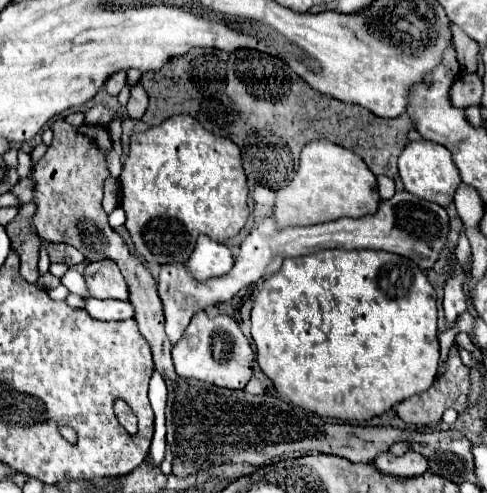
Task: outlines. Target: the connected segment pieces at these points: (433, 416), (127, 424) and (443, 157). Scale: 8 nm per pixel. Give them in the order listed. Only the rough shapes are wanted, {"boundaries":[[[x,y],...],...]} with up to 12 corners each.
{"boundaries":[[[452,345],[444,377],[400,405],[408,425],[430,425],[468,405],[470,369]],[[124,401],[114,403],[120,425],[136,435],[136,415]],[[412,141],[398,159],[408,193],[446,207],[460,185],[442,145]]]}

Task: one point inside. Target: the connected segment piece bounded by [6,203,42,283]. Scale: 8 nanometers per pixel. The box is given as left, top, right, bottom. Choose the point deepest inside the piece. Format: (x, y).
(25, 241)

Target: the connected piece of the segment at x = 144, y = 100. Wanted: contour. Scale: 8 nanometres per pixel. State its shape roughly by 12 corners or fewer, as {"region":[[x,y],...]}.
{"region":[[132,87],[126,105],[130,119],[140,119],[148,97],[144,89]]}

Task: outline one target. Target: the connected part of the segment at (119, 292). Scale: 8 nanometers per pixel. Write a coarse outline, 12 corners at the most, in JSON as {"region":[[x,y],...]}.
{"region":[[98,261],[84,269],[88,295],[128,299],[116,263]]}

